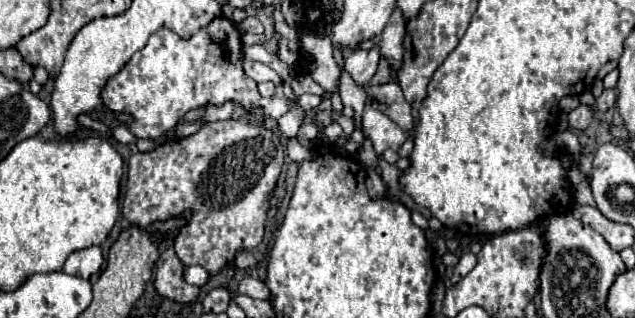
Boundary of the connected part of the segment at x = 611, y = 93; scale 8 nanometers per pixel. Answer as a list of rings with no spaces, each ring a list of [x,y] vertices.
[[[606,89],[606,91],[596,99],[596,107],[598,107],[600,111],[606,111],[606,109],[614,107],[614,103],[616,103],[616,91],[614,91],[614,89]]]

